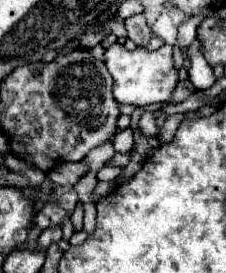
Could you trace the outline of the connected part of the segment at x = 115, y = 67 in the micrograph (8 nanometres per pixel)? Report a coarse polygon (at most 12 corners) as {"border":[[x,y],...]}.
{"border":[[172,45],[104,51],[120,105],[171,101]]}

